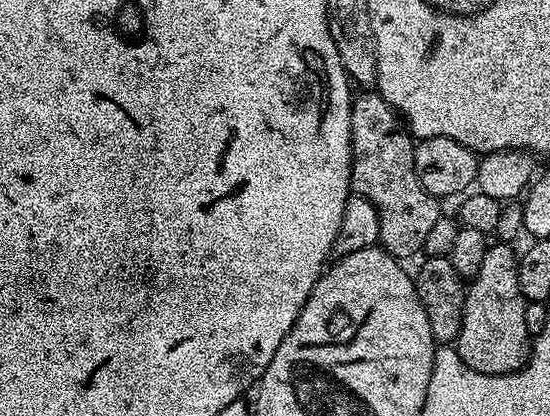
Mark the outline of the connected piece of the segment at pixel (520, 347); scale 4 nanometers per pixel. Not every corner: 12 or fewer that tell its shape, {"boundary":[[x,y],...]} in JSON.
{"boundary":[[507,243],[465,291],[457,355],[475,372],[529,360],[531,335]]}

